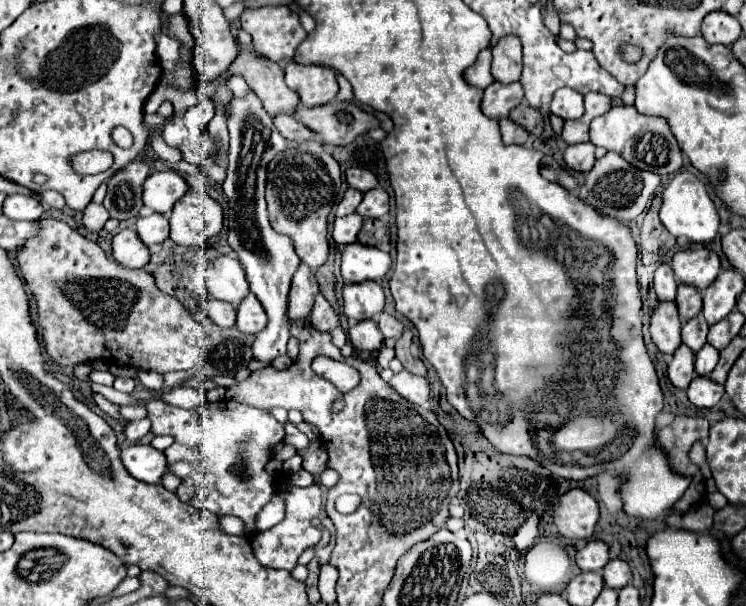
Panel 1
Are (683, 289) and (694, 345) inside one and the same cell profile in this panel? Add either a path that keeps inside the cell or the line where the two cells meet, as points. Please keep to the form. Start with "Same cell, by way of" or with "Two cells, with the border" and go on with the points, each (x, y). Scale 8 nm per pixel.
Two cells, with the border (682, 324), (688, 323), (692, 318), (694, 318), (694, 316), (697, 316), (699, 313), (701, 313)

